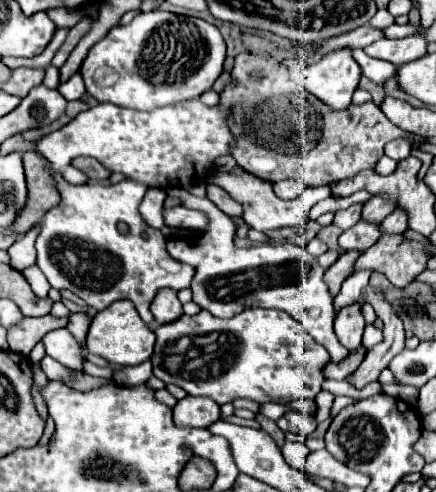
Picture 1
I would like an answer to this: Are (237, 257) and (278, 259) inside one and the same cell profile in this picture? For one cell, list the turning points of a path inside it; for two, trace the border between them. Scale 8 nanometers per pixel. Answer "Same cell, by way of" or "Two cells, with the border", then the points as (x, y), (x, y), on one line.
Same cell, by way of (262, 251)

